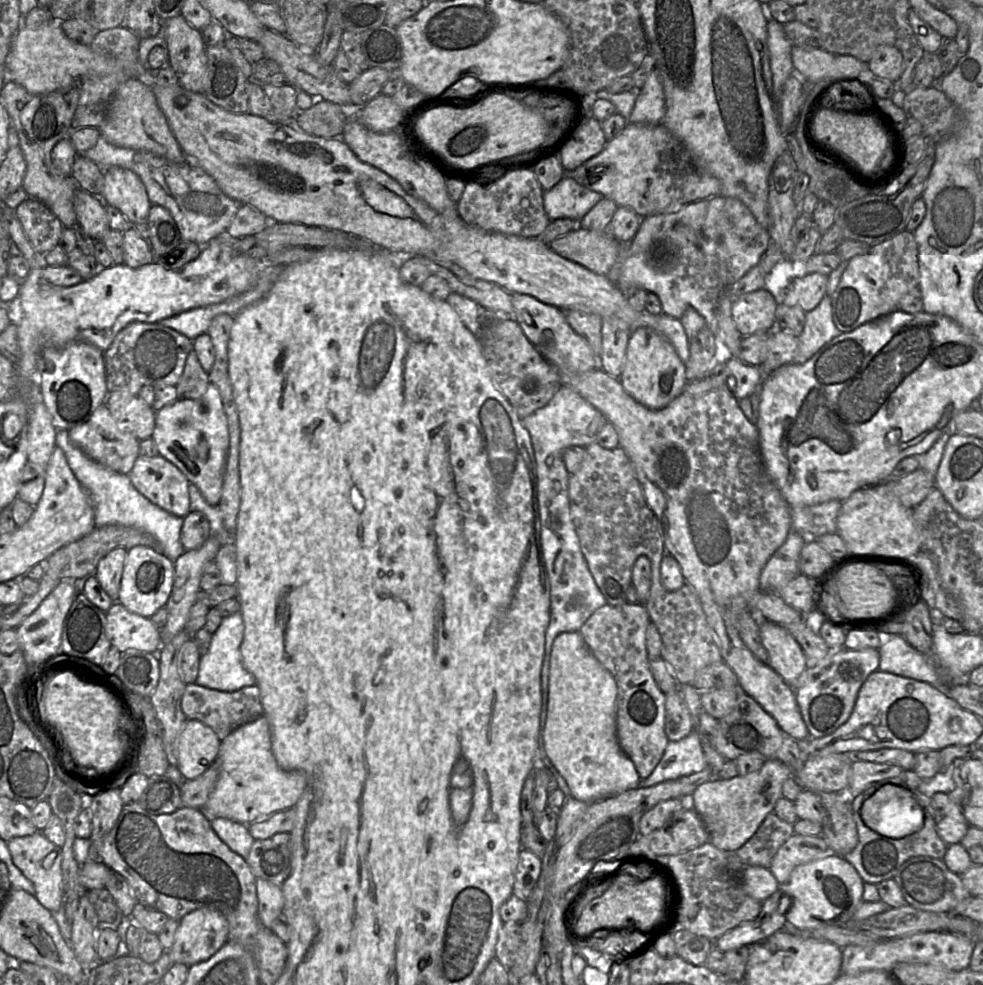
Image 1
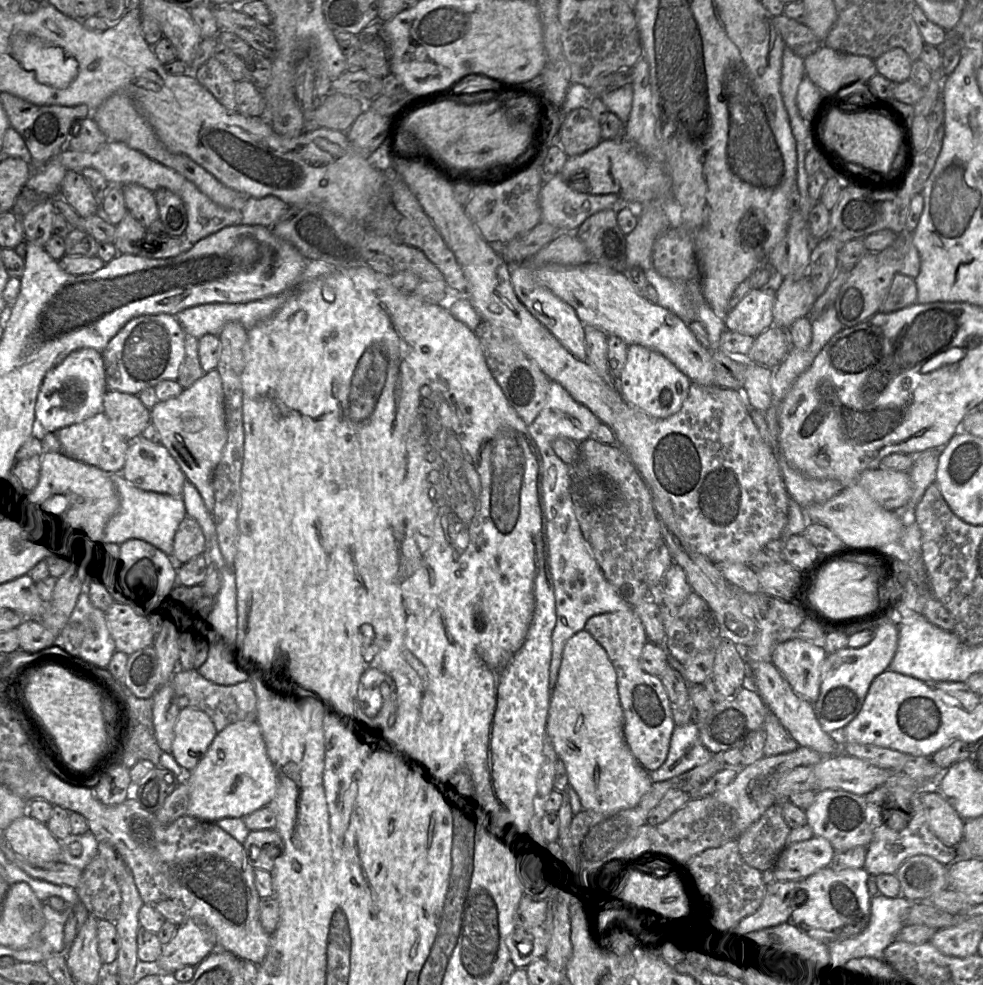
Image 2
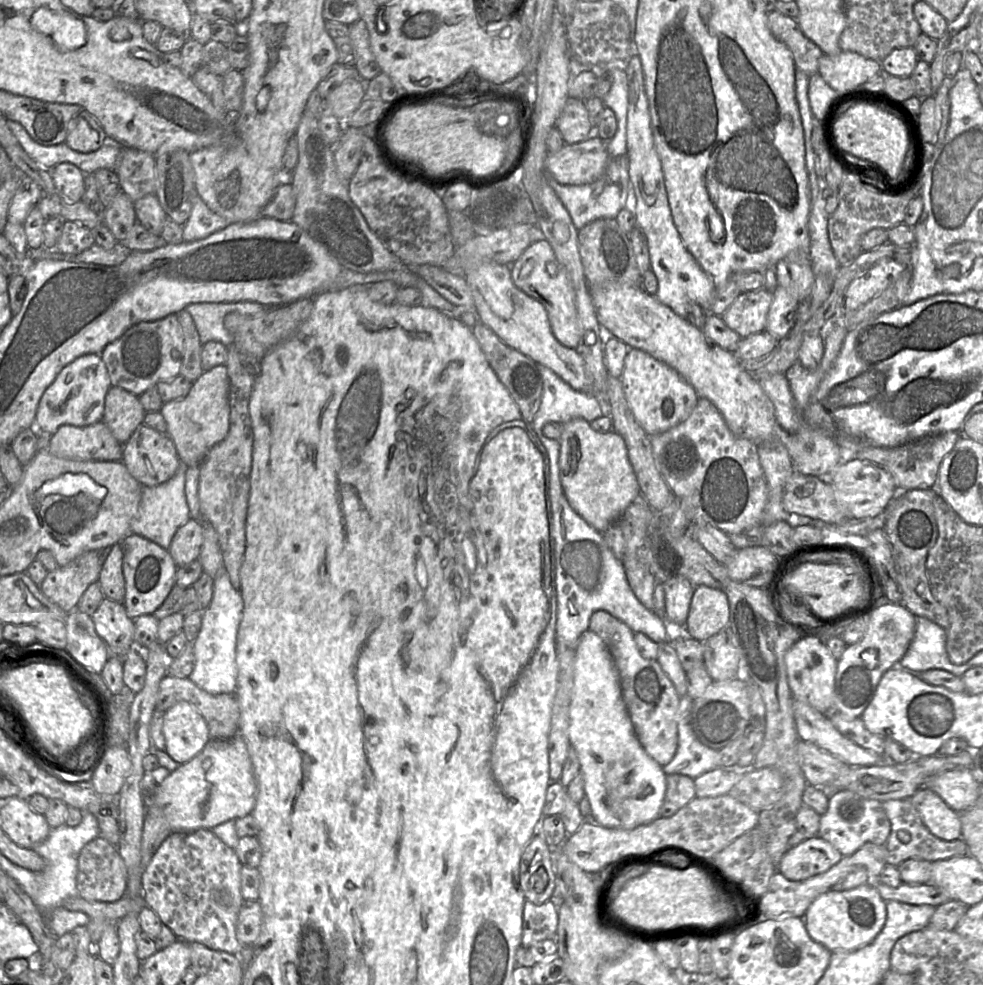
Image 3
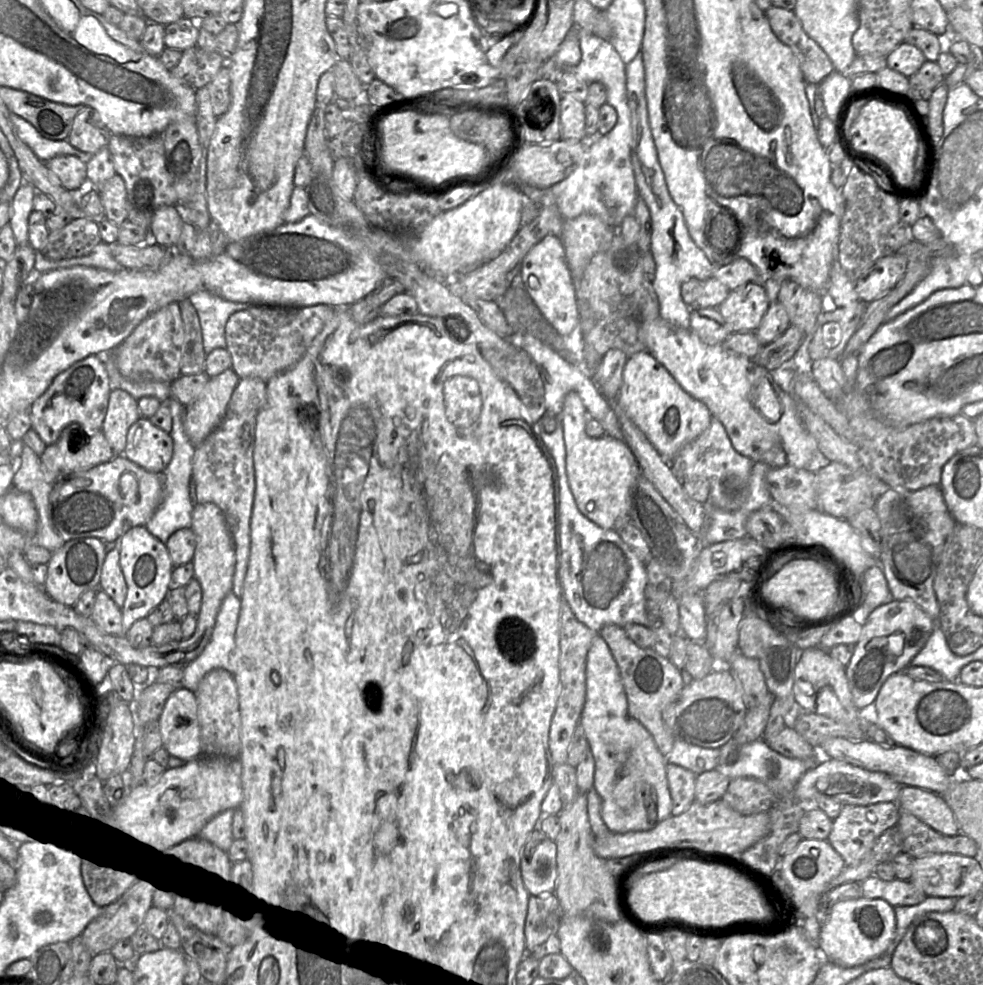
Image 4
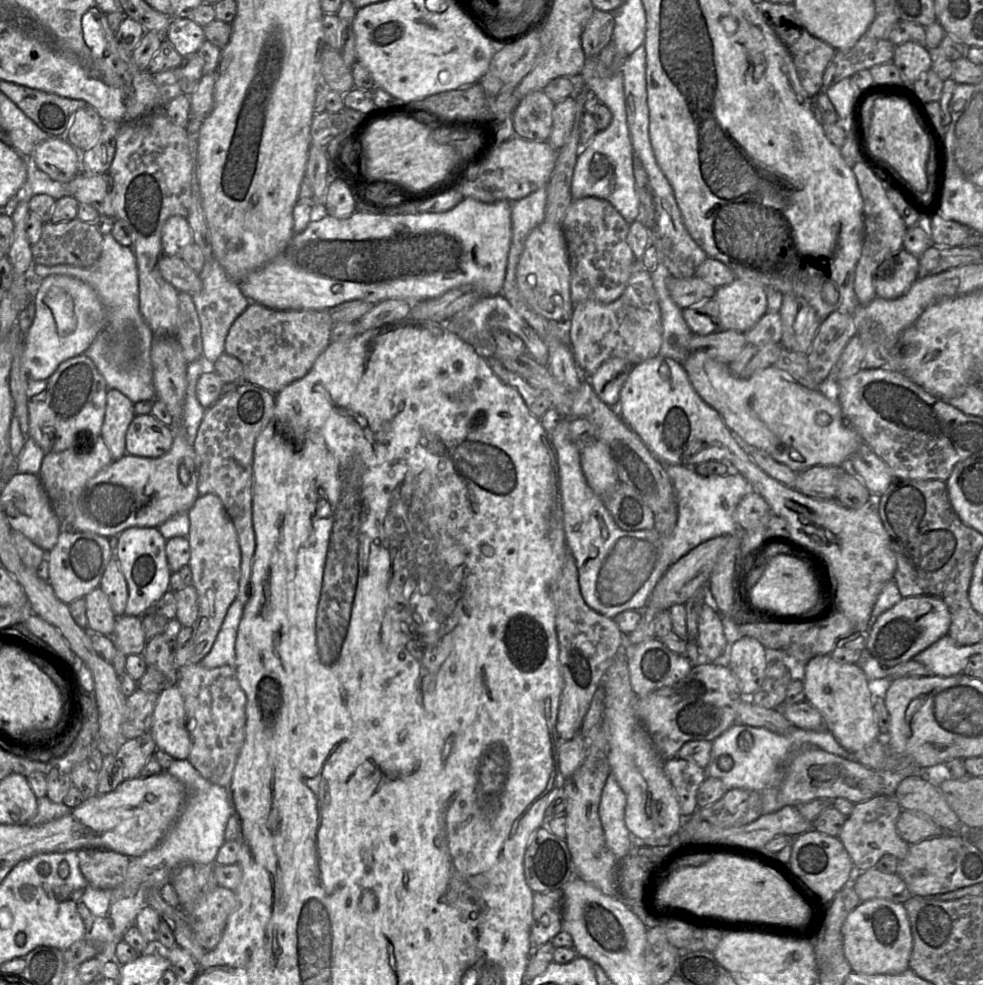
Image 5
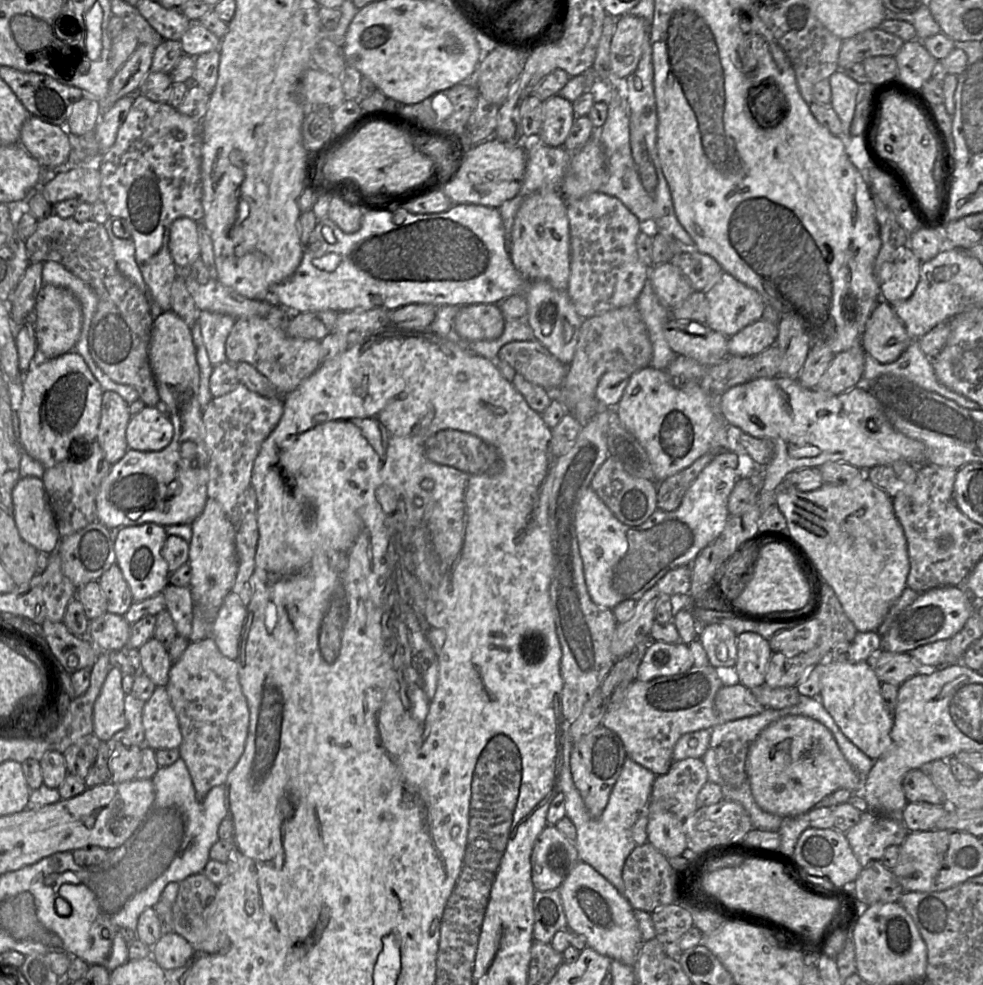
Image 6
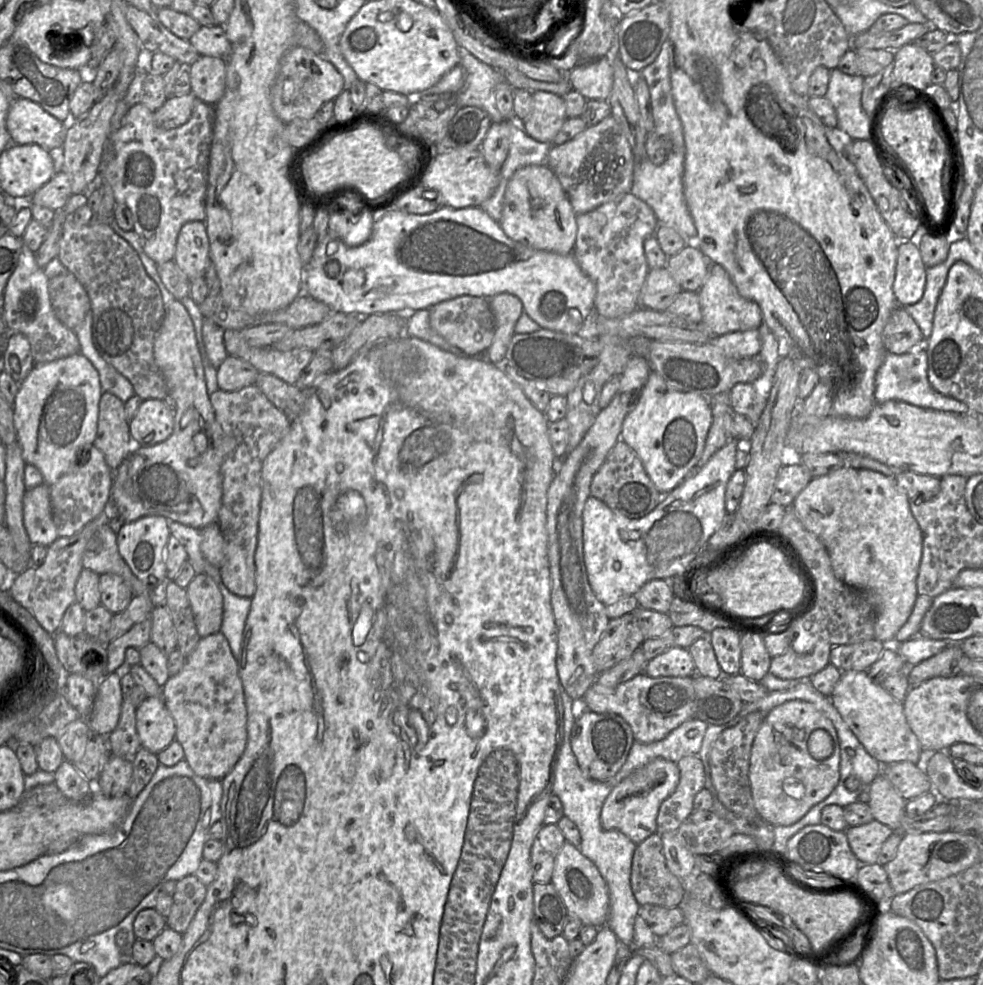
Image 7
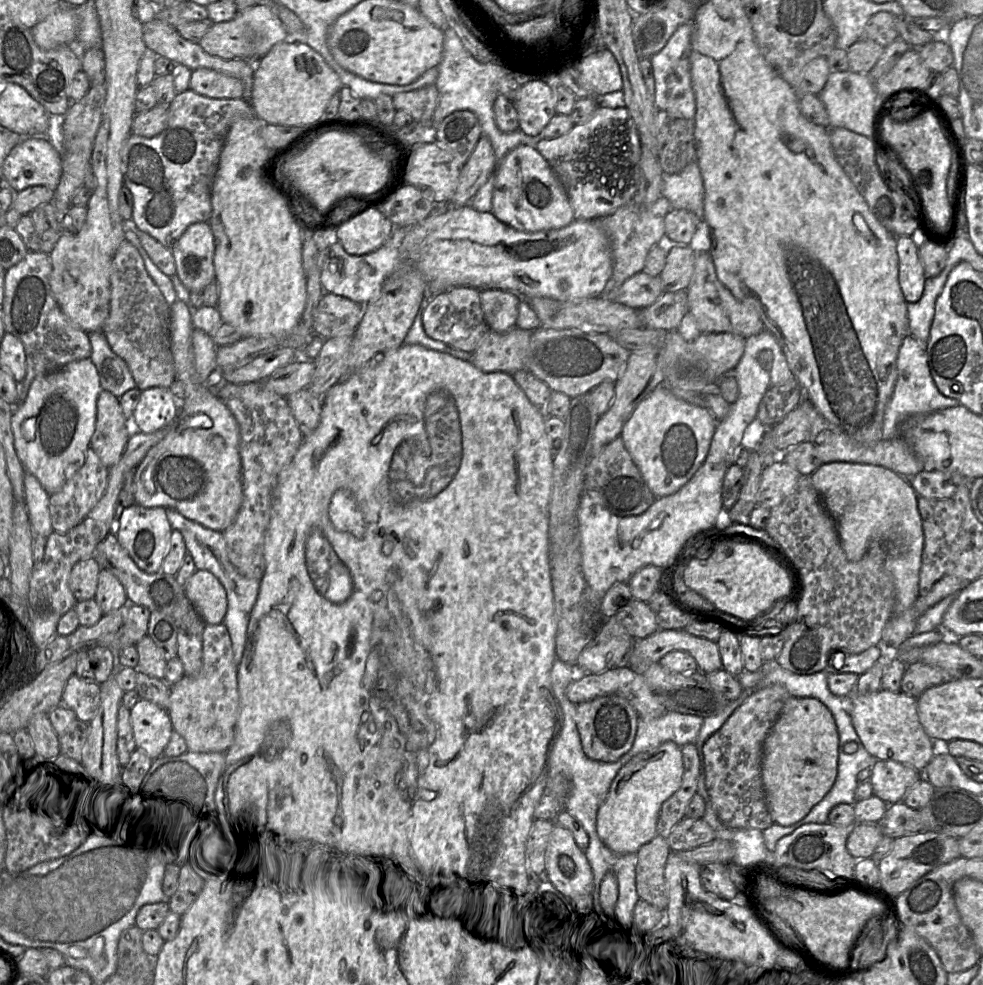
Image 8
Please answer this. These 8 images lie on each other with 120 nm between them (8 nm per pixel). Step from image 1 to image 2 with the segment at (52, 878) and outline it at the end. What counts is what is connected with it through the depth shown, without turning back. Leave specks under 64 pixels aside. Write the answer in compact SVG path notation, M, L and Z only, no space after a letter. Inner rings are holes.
M28 814L14 820L3 831L3 835L12 850L30 864L60 862L61 842L51 834L46 824L33 819Z

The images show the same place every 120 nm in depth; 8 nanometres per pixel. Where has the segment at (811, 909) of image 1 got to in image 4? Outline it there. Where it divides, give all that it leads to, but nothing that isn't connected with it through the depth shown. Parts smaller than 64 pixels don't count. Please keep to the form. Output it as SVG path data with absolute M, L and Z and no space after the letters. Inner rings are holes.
M861 897L840 901L834 904L821 927L819 938L819 952L825 961L834 962L842 967L862 965L886 951L895 934L894 908L882 899L868 899Z

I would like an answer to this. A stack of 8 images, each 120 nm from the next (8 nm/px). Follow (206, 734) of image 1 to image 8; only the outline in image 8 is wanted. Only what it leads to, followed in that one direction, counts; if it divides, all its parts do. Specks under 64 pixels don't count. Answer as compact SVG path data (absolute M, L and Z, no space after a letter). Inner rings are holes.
M140 699L130 710L130 722L137 748L152 760L162 756L173 732L168 712Z

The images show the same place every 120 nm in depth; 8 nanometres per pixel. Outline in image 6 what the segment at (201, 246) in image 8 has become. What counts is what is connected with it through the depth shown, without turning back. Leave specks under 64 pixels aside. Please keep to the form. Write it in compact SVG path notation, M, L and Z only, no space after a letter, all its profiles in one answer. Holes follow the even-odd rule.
M181 217L174 220L169 233L169 251L179 270L188 270L200 258L198 222Z

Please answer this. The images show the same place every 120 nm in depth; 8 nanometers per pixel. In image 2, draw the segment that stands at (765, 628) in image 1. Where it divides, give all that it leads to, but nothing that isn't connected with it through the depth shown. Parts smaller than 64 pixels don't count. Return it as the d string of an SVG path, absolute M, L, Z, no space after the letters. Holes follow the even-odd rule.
M792 639L776 646L771 662L797 694L814 703L819 696L821 669L826 656L824 647Z

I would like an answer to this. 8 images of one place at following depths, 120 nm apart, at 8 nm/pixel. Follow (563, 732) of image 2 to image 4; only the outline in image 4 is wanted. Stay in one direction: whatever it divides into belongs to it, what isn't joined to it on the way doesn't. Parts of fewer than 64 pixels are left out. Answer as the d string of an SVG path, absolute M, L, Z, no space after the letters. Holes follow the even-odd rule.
M599 634L592 640L587 653L586 700L580 725L595 760L594 789L601 797L601 816L609 831L648 831L671 816L667 759L647 729L629 715L618 666Z

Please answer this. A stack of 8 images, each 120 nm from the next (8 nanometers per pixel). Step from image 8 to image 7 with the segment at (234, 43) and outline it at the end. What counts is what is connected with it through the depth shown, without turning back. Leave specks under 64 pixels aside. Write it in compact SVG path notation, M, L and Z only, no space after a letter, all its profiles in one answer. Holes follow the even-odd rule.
M201 26L188 40L200 56L226 58L231 51L231 44L224 26Z

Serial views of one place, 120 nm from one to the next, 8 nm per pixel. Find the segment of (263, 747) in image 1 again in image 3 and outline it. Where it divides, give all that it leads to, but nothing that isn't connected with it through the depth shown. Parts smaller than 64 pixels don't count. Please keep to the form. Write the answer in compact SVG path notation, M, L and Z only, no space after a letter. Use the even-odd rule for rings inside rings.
M237 734L229 739L210 739L203 750L189 762L180 765L160 785L155 804L160 807L172 832L212 829L215 826L249 815L256 804L257 783L244 739Z

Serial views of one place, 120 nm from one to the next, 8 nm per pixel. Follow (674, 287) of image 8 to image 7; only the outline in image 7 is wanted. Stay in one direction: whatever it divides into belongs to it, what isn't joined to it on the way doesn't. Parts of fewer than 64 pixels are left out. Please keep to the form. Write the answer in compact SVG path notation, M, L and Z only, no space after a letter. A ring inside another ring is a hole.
M686 245L668 258L666 268L683 291L698 292L704 284L711 264L698 247Z

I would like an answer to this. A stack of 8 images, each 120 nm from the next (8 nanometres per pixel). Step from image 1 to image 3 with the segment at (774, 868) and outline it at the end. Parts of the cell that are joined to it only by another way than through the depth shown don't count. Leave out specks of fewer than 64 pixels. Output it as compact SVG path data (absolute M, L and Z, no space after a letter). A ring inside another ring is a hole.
M819 836L804 840L788 848L780 859L777 870L791 881L802 881L821 874L837 864L843 855Z

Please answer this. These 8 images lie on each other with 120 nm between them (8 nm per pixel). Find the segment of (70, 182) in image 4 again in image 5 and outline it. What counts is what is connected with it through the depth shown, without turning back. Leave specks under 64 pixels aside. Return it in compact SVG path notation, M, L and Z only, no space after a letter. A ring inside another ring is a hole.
M50 137L34 148L31 158L51 179L68 183L78 174L78 153L67 139Z

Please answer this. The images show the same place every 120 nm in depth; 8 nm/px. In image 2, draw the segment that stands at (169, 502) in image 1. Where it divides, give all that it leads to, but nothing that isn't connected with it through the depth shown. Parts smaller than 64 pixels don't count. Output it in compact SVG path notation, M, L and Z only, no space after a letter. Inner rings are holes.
M142 435L129 440L126 461L121 474L138 489L172 497L182 497L183 486L186 480L184 472L167 448L160 442L154 443L147 440Z

